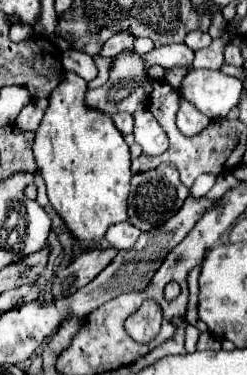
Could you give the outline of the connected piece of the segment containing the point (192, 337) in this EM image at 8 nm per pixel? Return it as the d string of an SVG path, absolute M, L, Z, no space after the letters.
M187 324L187 328L185 328L185 350L187 352L195 352L196 344L199 339L200 331L195 328L195 326L191 326L191 324Z

